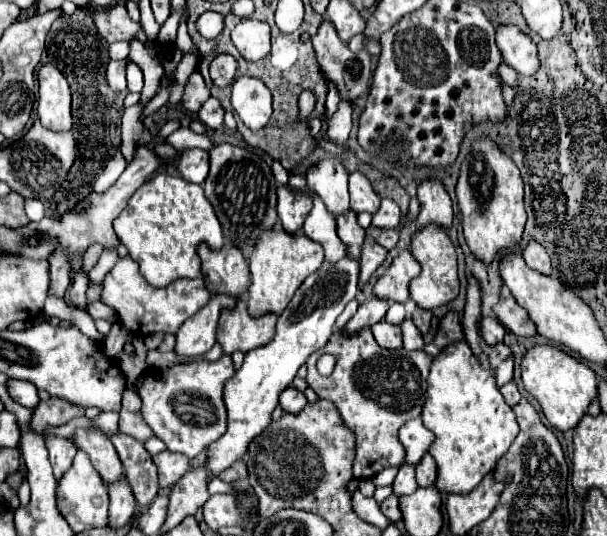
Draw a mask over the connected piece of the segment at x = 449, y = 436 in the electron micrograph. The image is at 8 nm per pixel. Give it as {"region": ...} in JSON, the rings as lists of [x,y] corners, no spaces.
{"region":[[[466,342],[452,344],[434,358],[426,394],[422,420],[436,436],[430,446],[430,454],[438,466],[434,486],[446,494],[466,496],[494,470],[498,458],[506,454],[510,442],[518,436],[518,422],[498,392],[494,374],[480,366]]]}

